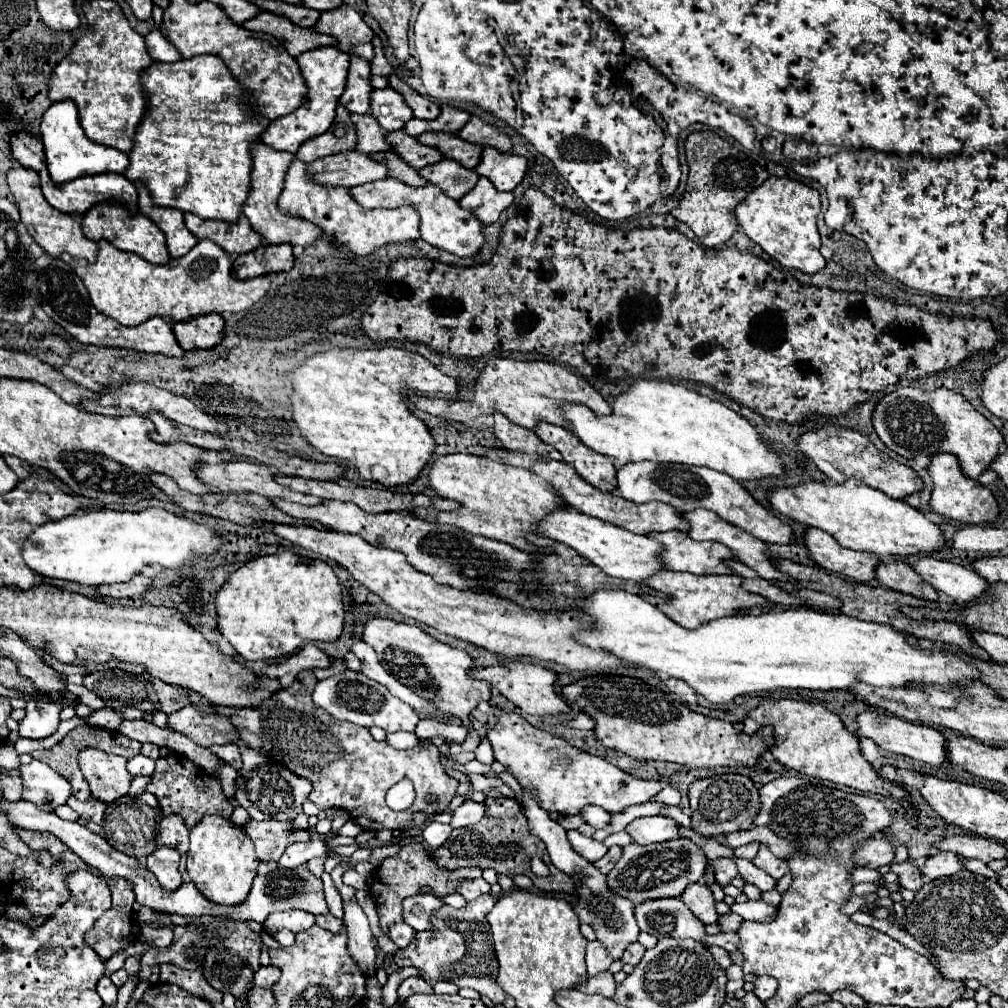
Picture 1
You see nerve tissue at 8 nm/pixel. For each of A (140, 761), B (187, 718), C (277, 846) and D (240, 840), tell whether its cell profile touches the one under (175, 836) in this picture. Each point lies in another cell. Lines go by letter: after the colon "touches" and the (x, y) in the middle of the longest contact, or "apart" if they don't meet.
A: apart
B: apart
C: apart
D: touches (188, 840)

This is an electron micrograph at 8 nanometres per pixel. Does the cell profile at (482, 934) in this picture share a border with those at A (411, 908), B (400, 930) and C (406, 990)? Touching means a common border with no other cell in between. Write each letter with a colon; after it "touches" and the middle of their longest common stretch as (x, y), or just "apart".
A: touches (431, 920)
B: touches (409, 944)
C: touches (425, 979)

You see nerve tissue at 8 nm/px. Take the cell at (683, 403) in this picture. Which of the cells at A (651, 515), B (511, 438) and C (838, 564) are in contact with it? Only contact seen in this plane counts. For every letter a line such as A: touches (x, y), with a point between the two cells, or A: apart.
A: apart
B: apart
C: apart

